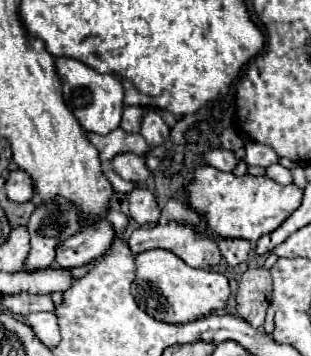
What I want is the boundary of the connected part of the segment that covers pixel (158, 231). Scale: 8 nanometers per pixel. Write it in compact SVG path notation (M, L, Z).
M168 222L164 226L156 224L152 228L136 228L130 234L128 248L130 248L132 256L136 256L140 252L146 252L150 248L164 248L164 250L174 252L188 266L194 266L194 268L214 268L222 260L222 254L218 252L218 244L216 244L214 236L210 236L208 232L202 232L202 228L192 228L192 226L186 226L186 224L170 224Z

